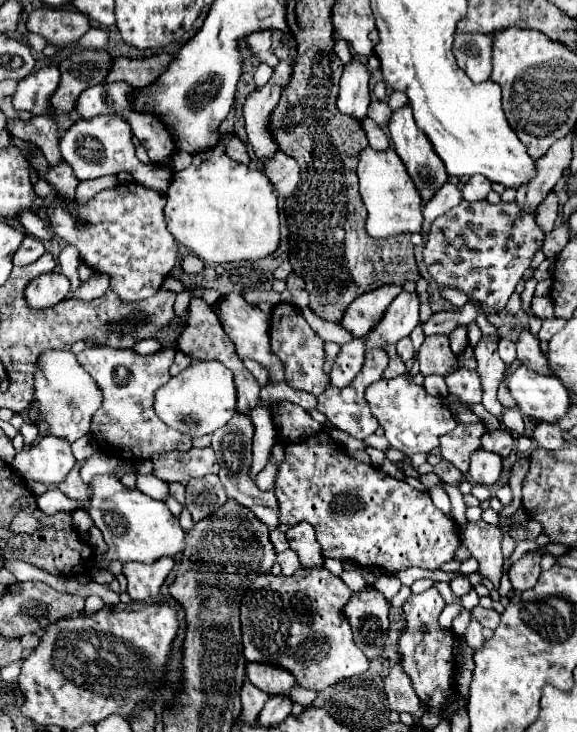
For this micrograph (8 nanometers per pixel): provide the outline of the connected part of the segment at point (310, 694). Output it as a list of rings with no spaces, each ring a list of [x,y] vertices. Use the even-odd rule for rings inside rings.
[[[293,687],[291,693],[289,693],[291,701],[293,701],[293,703],[299,703],[299,705],[303,705],[303,707],[309,707],[309,705],[313,703],[315,695],[317,695],[317,691],[307,691],[305,687]]]

